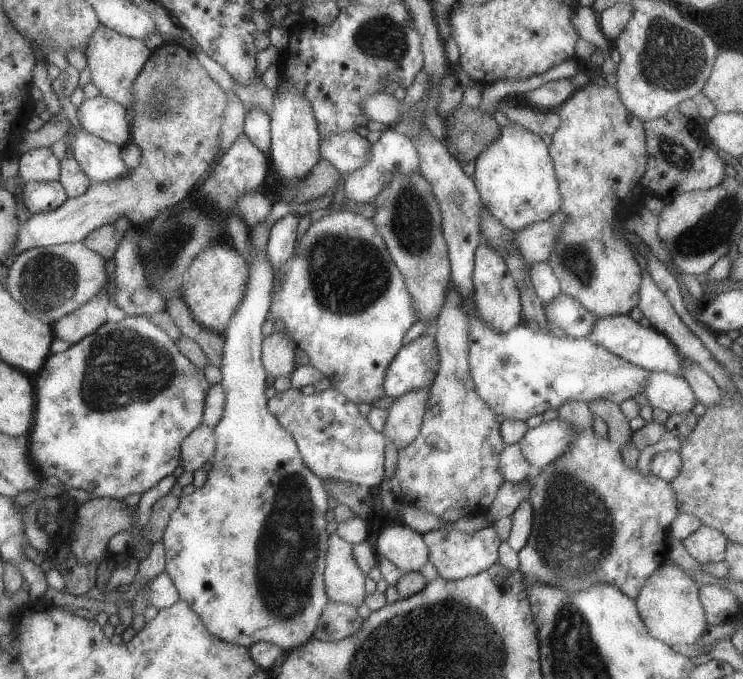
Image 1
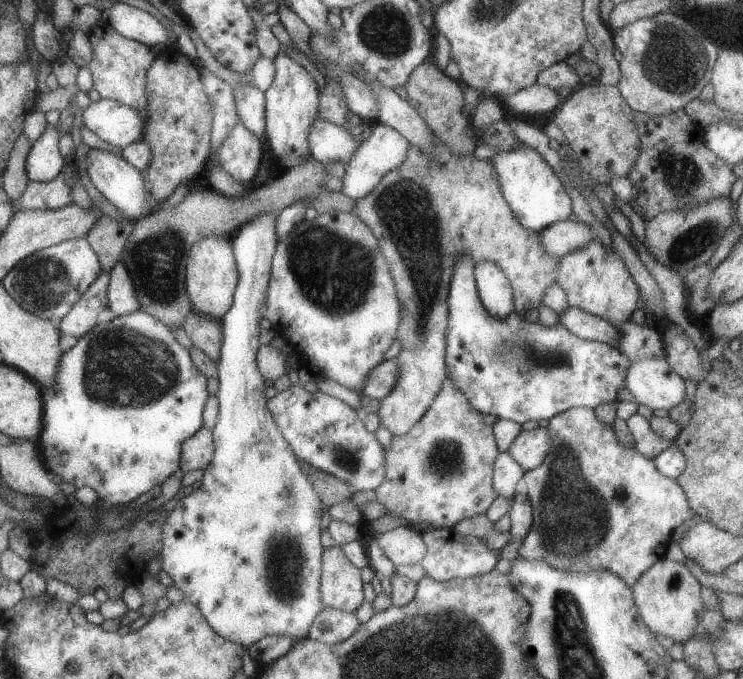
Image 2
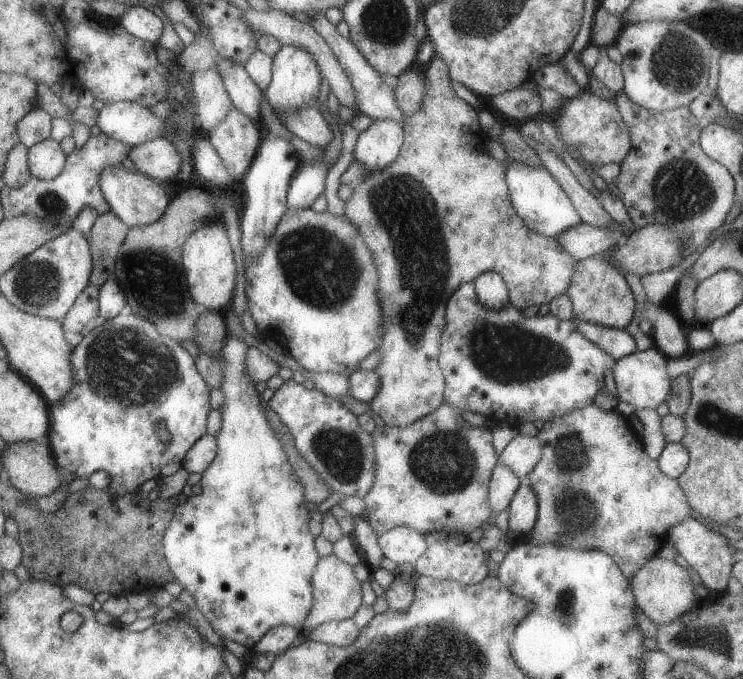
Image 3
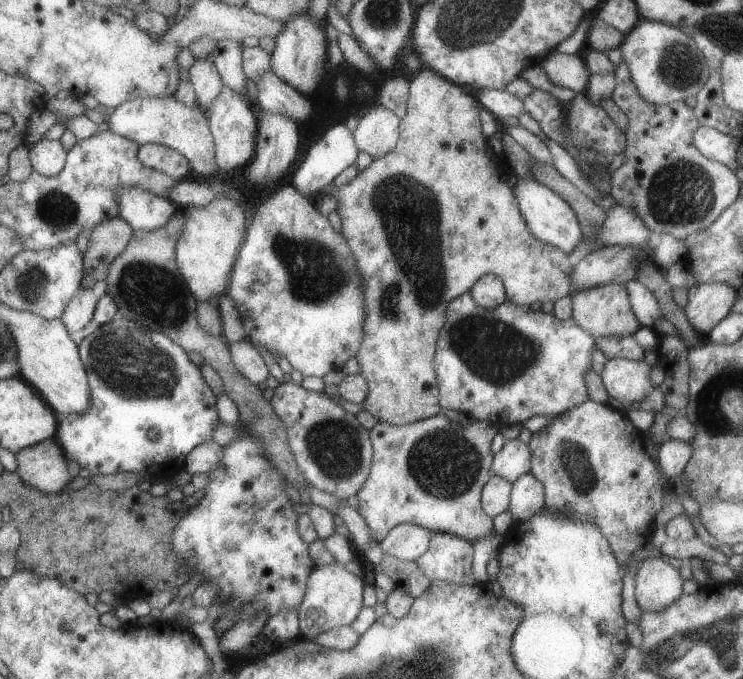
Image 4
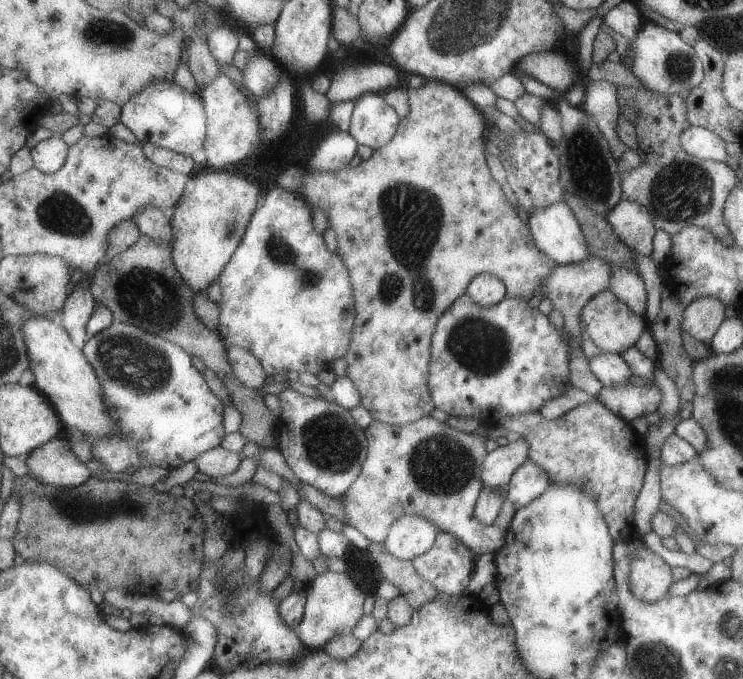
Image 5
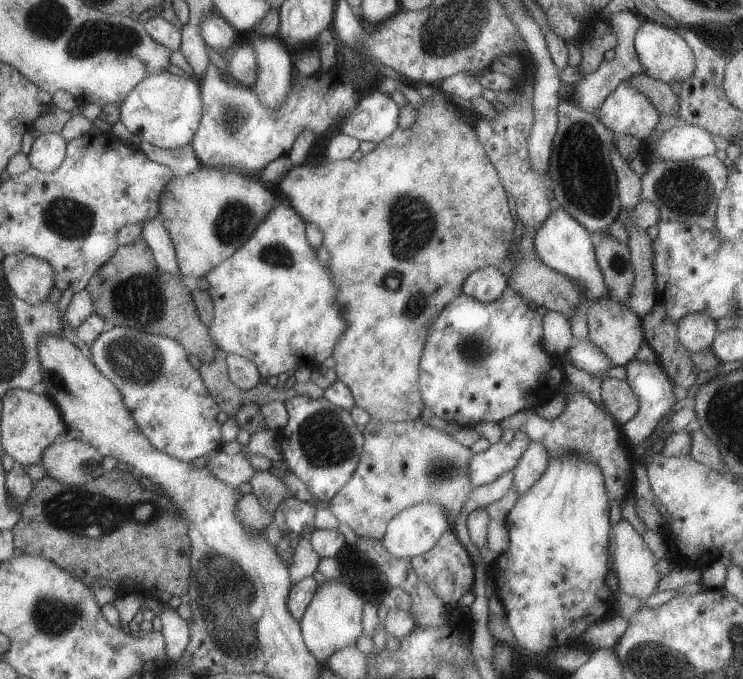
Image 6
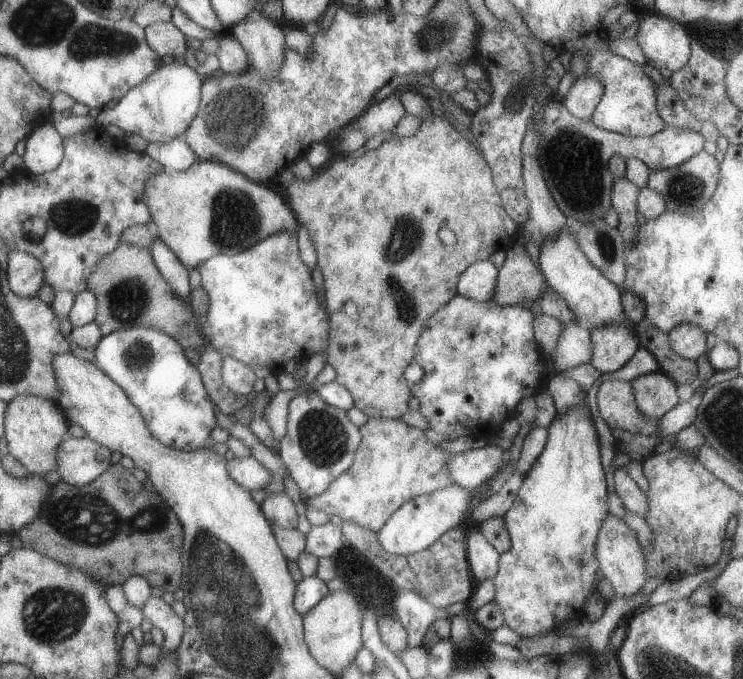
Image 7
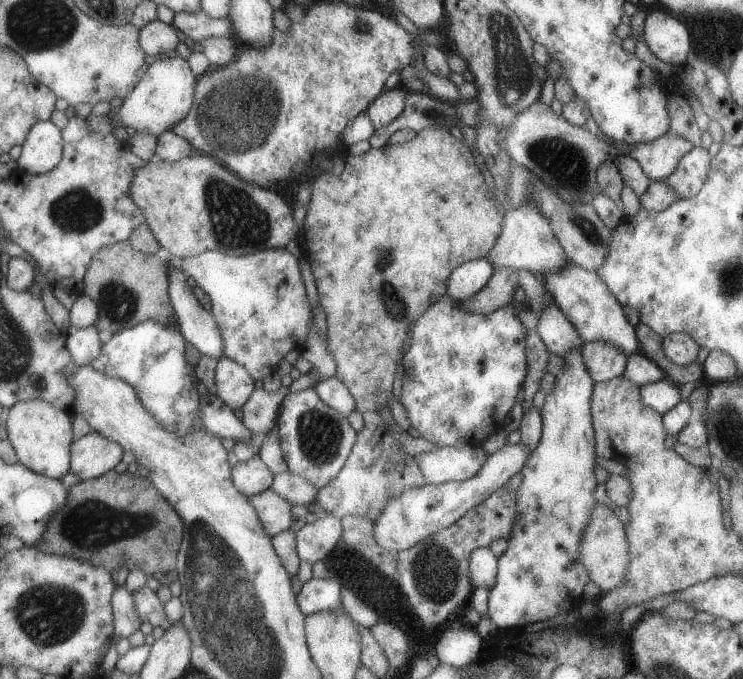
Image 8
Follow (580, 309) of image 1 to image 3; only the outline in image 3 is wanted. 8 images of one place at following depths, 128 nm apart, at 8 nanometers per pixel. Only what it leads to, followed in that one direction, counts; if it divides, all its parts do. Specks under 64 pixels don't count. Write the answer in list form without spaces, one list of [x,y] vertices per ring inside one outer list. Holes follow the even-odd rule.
[[[575,318],[578,332],[616,360],[635,353],[636,342],[626,329],[608,328]]]

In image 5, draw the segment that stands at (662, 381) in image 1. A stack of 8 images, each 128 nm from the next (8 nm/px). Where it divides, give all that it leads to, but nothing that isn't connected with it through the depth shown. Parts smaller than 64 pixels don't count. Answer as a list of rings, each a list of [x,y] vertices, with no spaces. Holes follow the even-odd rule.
[[[598,353],[588,360],[592,373],[604,387],[628,385],[630,377],[633,376],[620,353]]]

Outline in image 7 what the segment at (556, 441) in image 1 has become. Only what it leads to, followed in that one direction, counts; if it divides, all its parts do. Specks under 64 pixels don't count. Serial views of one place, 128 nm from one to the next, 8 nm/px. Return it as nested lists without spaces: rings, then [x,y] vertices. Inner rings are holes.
[[[494,444],[468,452],[452,453],[447,469],[454,483],[465,489],[475,489],[501,470],[504,453],[500,445]]]

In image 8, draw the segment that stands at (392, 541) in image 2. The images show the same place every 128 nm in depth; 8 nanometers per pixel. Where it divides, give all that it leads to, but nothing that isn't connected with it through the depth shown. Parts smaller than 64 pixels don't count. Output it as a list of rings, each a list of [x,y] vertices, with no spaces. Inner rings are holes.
[[[520,442],[515,445],[507,443],[502,448],[491,454],[476,476],[465,481],[448,481],[447,483],[428,483],[423,487],[407,488],[401,496],[391,498],[383,508],[381,515],[376,519],[373,526],[376,542],[393,553],[412,548],[416,543],[435,535],[437,532],[452,526],[460,520],[471,508],[484,502],[493,492],[504,487],[516,473],[520,473],[530,456],[529,450]]]

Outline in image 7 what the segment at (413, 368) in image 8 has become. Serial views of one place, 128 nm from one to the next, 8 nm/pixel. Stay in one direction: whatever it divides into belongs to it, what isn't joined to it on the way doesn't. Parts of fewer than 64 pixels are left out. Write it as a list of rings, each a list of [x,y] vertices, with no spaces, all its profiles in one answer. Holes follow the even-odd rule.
[[[456,295],[452,300],[448,301],[443,307],[440,307],[425,323],[423,331],[417,342],[417,351],[415,354],[415,362],[424,370],[424,376],[418,383],[411,385],[411,393],[414,398],[418,398],[420,402],[420,412],[424,415],[430,424],[430,428],[440,434],[447,435],[450,439],[470,436],[489,438],[490,434],[499,433],[502,425],[506,420],[516,417],[516,406],[522,398],[528,396],[536,396],[543,388],[547,388],[547,382],[552,373],[546,371],[542,361],[544,356],[540,349],[539,343],[535,337],[534,315],[529,309],[522,305],[501,305],[498,301],[490,299],[486,302],[475,301],[464,295]]]

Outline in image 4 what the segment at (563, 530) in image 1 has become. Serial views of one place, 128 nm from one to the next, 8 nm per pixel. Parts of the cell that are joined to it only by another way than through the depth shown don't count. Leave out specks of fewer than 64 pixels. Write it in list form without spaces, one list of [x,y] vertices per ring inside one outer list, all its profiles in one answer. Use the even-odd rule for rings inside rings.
[[[589,399],[581,406],[571,409],[569,412],[564,412],[564,415],[556,416],[551,420],[549,426],[544,426],[541,430],[532,434],[532,441],[529,444],[529,448],[531,454],[531,472],[536,476],[536,478],[538,478],[538,480],[540,480],[540,482],[542,482],[542,484],[544,484],[546,508],[548,508],[550,512],[568,512],[570,516],[578,514],[580,518],[592,520],[592,522],[594,522],[594,524],[604,532],[604,536],[608,538],[608,543],[610,544],[612,552],[614,552],[614,557],[619,564],[626,564],[626,562],[634,556],[634,552],[638,552],[638,550],[640,550],[642,546],[645,546],[646,542],[653,537],[655,530],[655,525],[653,523],[655,522],[658,512],[662,510],[662,504],[664,504],[668,498],[676,498],[676,500],[680,501],[680,496],[674,494],[674,489],[670,482],[669,486],[664,484],[658,466],[656,466],[656,463],[652,461],[650,456],[648,456],[643,432],[638,430],[638,428],[636,428],[636,426],[634,426],[634,424],[629,420],[624,409],[613,403],[601,404]]]

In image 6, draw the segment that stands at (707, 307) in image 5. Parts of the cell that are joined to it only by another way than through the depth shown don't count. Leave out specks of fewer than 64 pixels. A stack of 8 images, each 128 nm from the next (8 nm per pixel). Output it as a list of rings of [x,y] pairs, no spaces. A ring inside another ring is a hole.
[[[694,312],[684,316],[676,324],[678,342],[688,350],[690,354],[702,352],[711,348],[714,338],[717,336],[717,321],[712,320],[706,312]]]

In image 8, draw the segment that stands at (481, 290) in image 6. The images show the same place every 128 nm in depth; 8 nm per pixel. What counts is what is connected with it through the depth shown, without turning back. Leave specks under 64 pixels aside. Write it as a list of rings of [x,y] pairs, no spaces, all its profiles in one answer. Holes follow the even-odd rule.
[[[486,257],[465,262],[452,271],[447,294],[456,301],[465,301],[480,292],[494,272],[493,264]]]

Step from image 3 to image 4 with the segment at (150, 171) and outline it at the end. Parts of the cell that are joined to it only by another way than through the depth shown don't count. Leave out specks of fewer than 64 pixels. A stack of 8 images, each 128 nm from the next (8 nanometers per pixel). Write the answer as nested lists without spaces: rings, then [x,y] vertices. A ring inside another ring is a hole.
[[[162,144],[140,145],[138,160],[146,168],[164,172],[167,176],[172,176],[177,180],[183,180],[191,171],[189,161],[180,152]]]

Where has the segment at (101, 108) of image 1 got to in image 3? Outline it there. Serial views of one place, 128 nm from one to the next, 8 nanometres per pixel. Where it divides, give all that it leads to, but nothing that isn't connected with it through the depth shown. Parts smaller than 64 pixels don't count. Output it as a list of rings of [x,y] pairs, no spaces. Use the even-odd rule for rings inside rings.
[[[118,101],[104,105],[97,112],[96,125],[105,135],[133,147],[162,137],[164,130],[168,130],[164,121],[141,104]]]

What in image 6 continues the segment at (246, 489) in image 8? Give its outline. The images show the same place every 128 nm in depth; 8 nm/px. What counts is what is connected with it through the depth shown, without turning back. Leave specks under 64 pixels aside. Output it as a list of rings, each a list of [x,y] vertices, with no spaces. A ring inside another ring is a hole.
[[[221,450],[206,462],[205,468],[208,468],[221,482],[226,482],[234,487],[250,482],[250,478],[257,471],[257,468],[246,460],[242,453],[228,456]]]

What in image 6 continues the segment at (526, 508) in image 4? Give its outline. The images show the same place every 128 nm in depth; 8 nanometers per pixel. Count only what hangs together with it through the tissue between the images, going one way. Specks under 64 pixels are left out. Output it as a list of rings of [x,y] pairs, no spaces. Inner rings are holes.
[[[530,442],[514,469],[513,486],[519,496],[528,492],[528,488],[532,488],[542,478],[548,466],[548,458],[548,450],[542,442]]]

